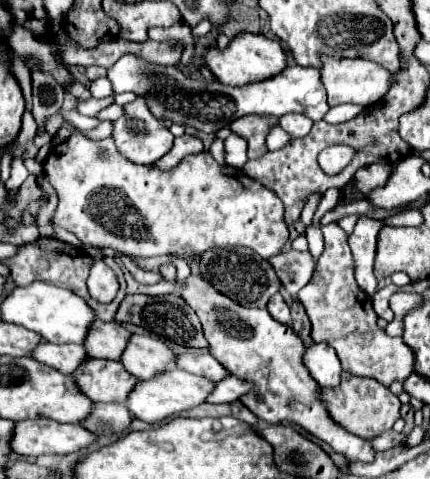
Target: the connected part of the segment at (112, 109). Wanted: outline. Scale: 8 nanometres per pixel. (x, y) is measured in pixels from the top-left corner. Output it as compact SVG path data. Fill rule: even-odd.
M112 104L106 107L105 109L101 110L96 117L101 121L111 121L115 122L115 120L118 120L121 116L123 116L124 112L121 109L121 106L118 104Z

